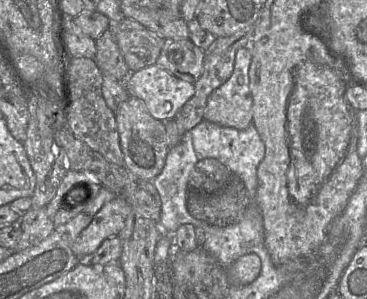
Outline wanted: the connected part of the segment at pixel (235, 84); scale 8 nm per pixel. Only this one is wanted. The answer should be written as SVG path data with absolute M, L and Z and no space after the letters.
M249 47L236 52L231 76L208 97L203 116L205 120L239 130L253 123L253 99L249 88L251 59Z

